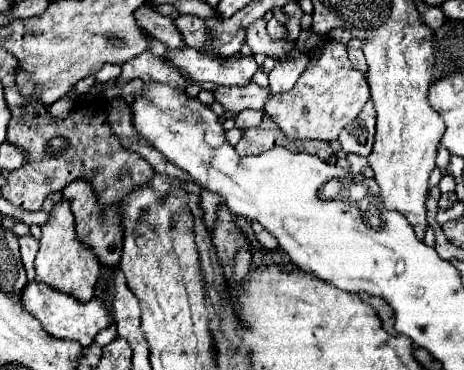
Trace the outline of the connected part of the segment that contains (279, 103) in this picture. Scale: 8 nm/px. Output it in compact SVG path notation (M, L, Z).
M328 43L322 47L318 59L310 59L306 71L290 93L270 97L264 111L276 121L286 137L292 139L320 139L334 141L340 131L356 119L364 103L370 99L366 77L354 69L348 59L344 43Z

